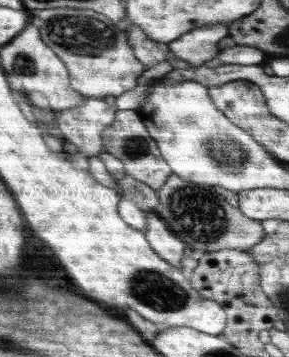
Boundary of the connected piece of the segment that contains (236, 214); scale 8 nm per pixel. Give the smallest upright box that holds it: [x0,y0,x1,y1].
[155,173,265,252]

